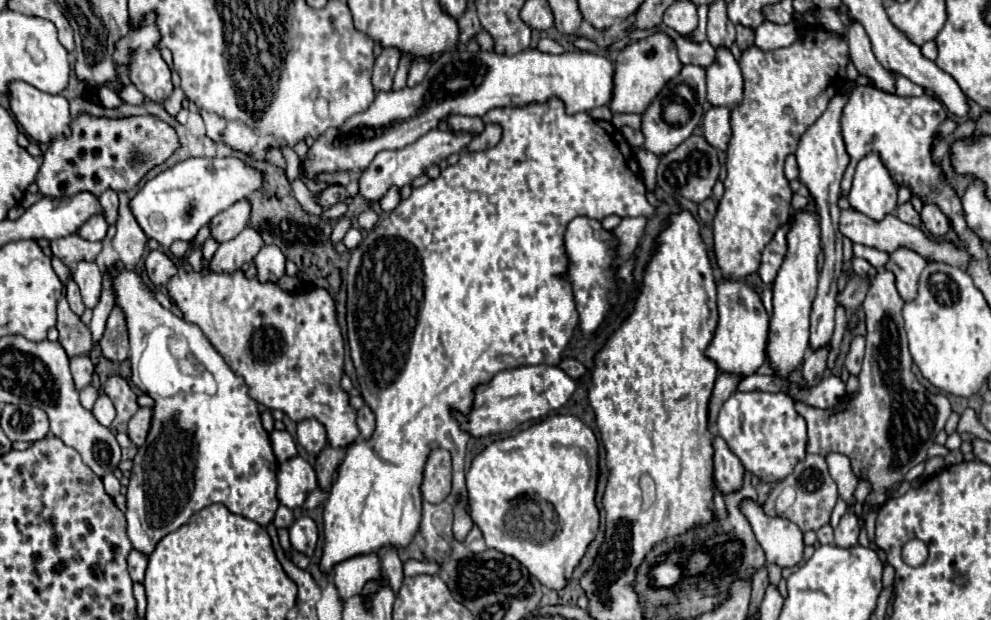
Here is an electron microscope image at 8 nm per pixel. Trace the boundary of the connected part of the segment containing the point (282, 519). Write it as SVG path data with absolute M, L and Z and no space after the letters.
M280 506L276 510L276 516L274 516L274 526L276 528L290 528L290 524L294 522L294 512L290 508L284 508Z

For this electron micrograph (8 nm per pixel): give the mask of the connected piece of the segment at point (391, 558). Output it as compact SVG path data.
M384 548L382 570L386 570L388 586L392 588L394 594L398 594L398 590L402 588L402 582L404 582L404 568L402 568L402 562L400 562L398 554L394 552L394 548Z

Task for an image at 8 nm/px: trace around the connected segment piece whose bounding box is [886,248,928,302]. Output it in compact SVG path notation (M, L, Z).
M898 248L896 252L890 254L886 268L894 272L896 288L904 302L912 302L918 296L918 280L926 264L928 262L920 254L908 248Z

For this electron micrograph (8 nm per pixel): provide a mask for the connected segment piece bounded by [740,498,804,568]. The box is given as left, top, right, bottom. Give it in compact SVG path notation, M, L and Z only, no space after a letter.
M752 498L742 500L740 512L748 518L768 562L786 568L796 566L802 560L802 532L794 522L782 516L766 514L762 504L754 502Z

